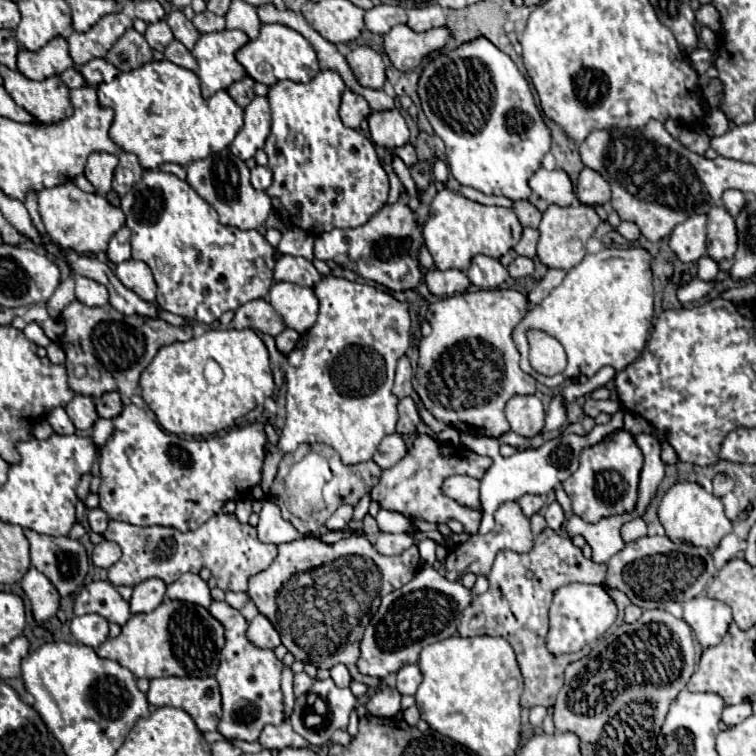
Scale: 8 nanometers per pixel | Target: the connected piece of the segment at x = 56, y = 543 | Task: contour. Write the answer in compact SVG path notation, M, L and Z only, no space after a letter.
M25 529L25 535L31 543L31 565L37 567L59 591L61 597L69 597L83 587L85 577L89 573L89 557L81 541L71 539L71 537L49 537L49 535L39 535L31 529Z

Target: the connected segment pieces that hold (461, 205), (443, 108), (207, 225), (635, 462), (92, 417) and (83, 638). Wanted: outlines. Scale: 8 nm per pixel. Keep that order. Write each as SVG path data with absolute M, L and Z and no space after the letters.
M445 187L435 195L431 203L429 219L423 227L423 237L439 271L447 271L447 269L465 271L473 255L481 253L493 259L505 255L509 249L513 249L519 243L521 231L523 231L521 223L513 209L479 205Z
M485 37L461 45L451 53L433 57L419 79L421 107L433 125L433 131L443 139L447 147L447 163L453 177L467 187L473 187L485 195L505 195L513 201L527 199L531 195L529 177L541 167L543 155L551 149L551 131L545 125L527 79L519 73L517 65L499 51Z
M143 171L143 179L127 193L121 197L121 211L125 213L127 221L125 225L131 229L131 247L133 247L133 259L141 259L149 265L149 269L153 271L153 277L155 277L155 283L157 283L157 305L165 311L171 311L175 315L181 315L189 321L203 321L207 325L219 321L219 317L225 313L225 311L235 311L237 307L241 307L243 303L249 303L253 299L261 299L261 297L267 297L269 295L269 289L271 289L271 281L273 281L273 265L275 265L275 249L269 245L269 241L259 233L259 231L241 231L237 227L227 227L223 223L219 223L219 215L217 211L205 201L205 199L199 199L199 195L195 195L195 189L181 181L177 175L171 175L171 173L163 173L163 171Z
M625 429L613 431L601 443L587 447L581 453L579 469L569 479L563 481L563 489L573 503L575 515L585 519L587 523L597 523L601 517L631 511L637 501L641 465L643 453L637 447L635 437Z
M75 395L75 399L71 403L67 403L65 411L67 411L69 419L73 421L73 425L81 431L91 429L95 425L95 421L99 419L95 405L93 405L93 399L87 395Z
M81 615L81 617L75 617L71 621L71 633L73 633L73 637L79 643L97 649L109 635L107 619L103 619L101 615Z

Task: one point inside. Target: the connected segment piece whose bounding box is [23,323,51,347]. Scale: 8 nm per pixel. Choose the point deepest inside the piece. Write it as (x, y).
(33, 331)

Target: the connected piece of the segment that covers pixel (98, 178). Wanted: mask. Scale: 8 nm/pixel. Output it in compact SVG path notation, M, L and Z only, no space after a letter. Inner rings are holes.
M93 153L87 159L85 165L85 177L93 183L93 187L105 195L111 191L111 179L113 179L113 171L117 167L117 157L109 155L109 153Z

